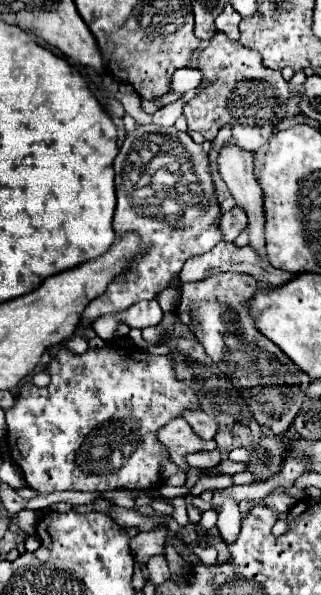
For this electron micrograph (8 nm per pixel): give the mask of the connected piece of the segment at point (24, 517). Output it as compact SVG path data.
M24 510L24 512L18 514L18 526L26 534L34 534L36 532L36 522L38 522L38 512L34 512L34 510Z

